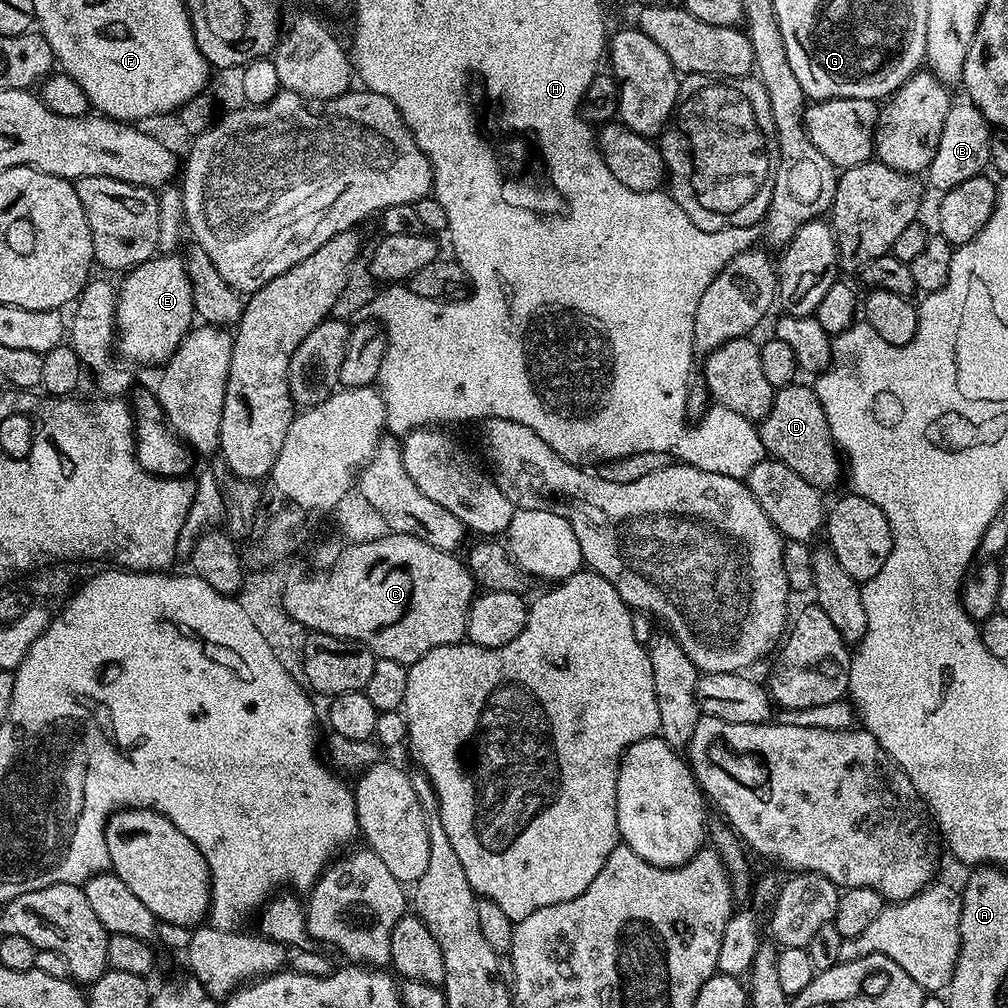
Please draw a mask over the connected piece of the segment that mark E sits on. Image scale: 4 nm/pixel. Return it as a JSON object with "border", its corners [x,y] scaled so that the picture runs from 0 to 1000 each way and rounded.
{"border":[[[156,252],[141,260],[135,266],[127,267],[123,278],[117,282],[115,291],[115,332],[113,345],[127,357],[135,361],[162,362],[177,347],[184,333],[192,324],[192,307],[190,305],[190,285],[187,275],[187,265],[175,252]]]}

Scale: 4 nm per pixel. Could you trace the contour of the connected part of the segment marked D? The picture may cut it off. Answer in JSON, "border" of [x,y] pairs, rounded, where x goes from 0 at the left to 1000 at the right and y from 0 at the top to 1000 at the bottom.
{"border":[[[787,379],[779,385],[769,386],[764,407],[752,421],[756,442],[759,449],[784,462],[792,474],[800,474],[804,482],[822,486],[832,476],[834,479],[835,453],[823,431],[819,411],[815,407],[815,399],[812,399],[809,384],[802,382],[801,385],[794,380]]]}

